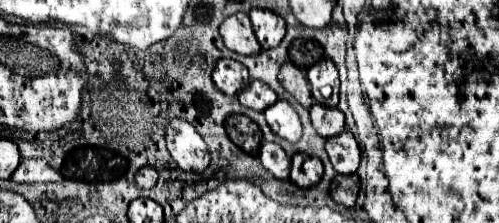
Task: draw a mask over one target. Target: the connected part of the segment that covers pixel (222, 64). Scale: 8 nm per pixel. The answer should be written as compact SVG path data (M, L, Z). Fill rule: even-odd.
M219 59L213 69L213 81L225 95L235 95L249 83L249 73L239 61Z

